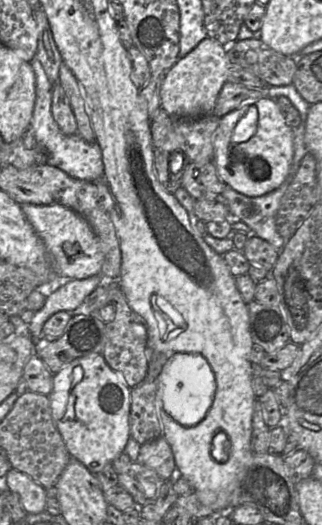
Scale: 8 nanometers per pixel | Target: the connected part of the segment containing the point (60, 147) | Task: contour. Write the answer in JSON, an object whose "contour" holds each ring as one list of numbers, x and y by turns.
{"contour":[[33,57,30,64,35,74,36,98,30,126,22,136,25,147,46,154,47,165,57,167,73,178,85,181,104,180,104,165,99,144,86,142,78,133,66,135,60,130,51,112,53,84,48,80,36,57]]}

